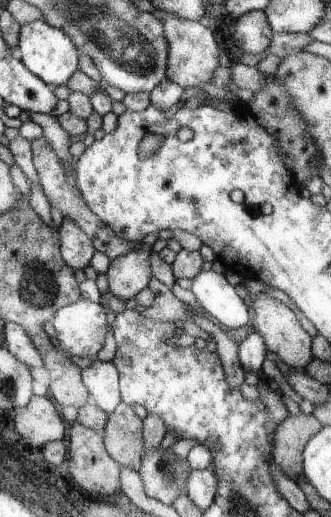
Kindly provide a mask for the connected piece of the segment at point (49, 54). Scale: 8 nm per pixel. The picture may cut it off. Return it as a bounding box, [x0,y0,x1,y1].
[16,18,78,88]

